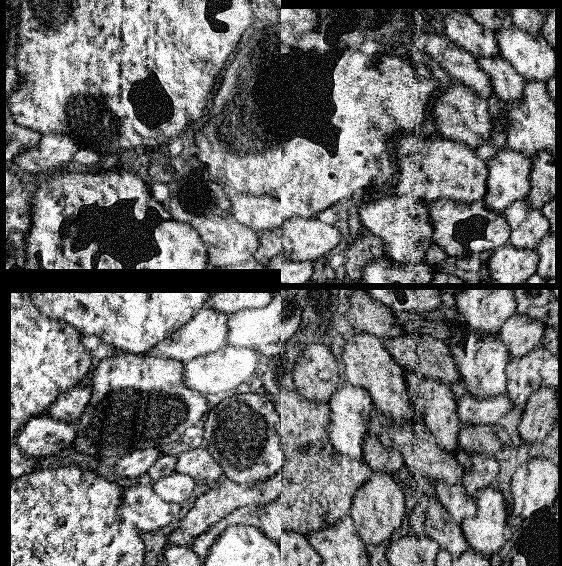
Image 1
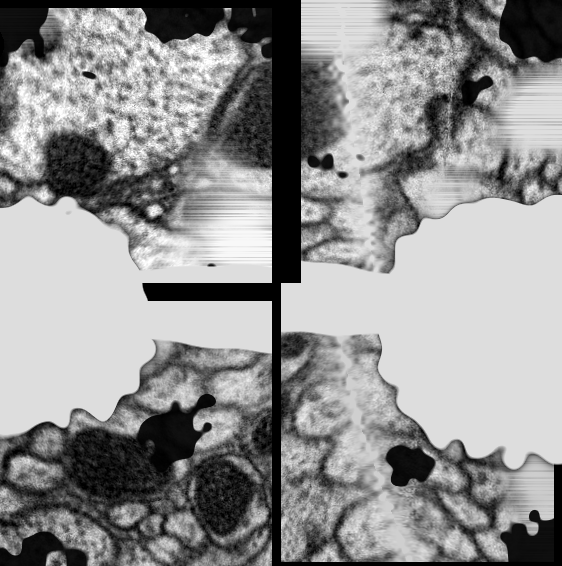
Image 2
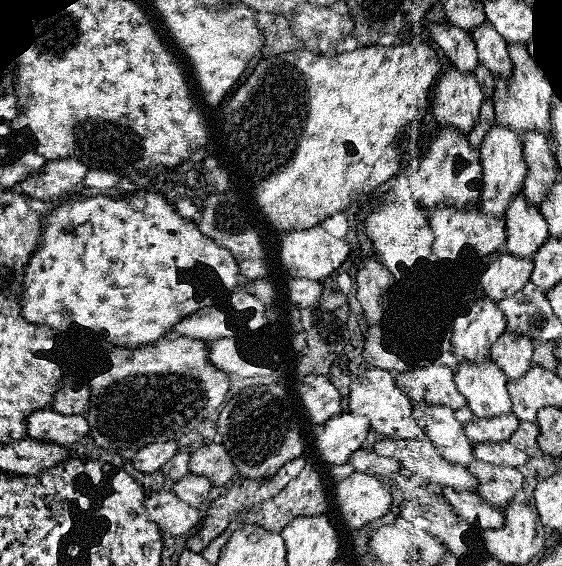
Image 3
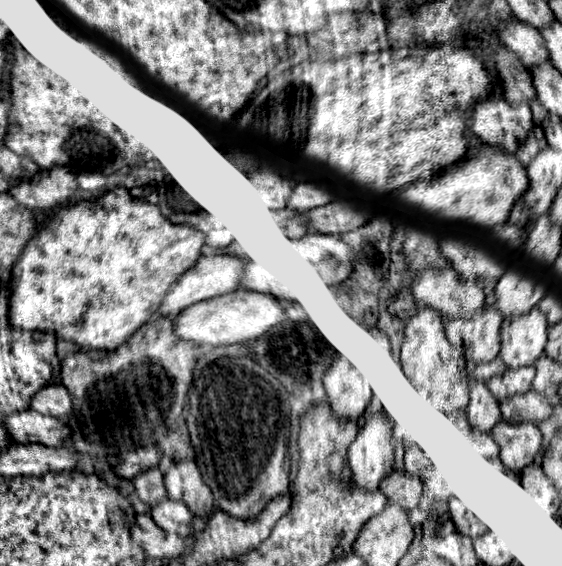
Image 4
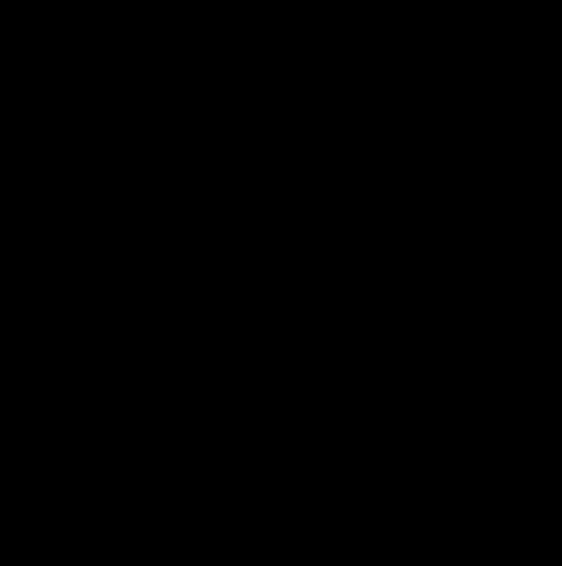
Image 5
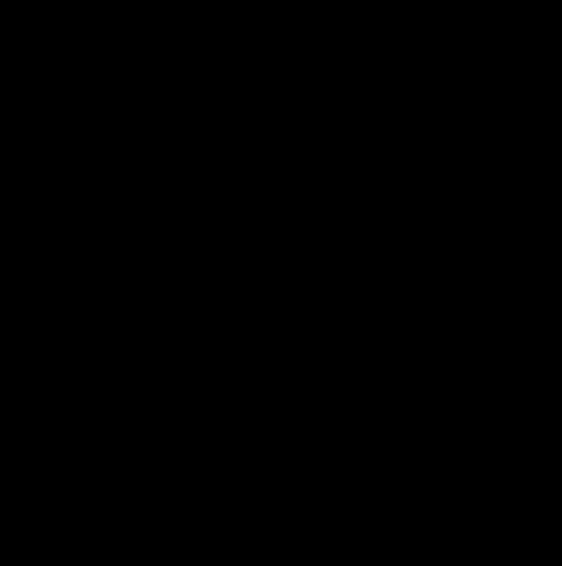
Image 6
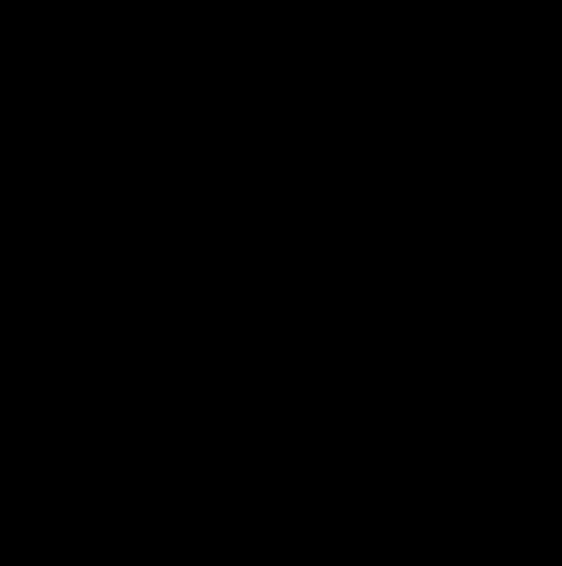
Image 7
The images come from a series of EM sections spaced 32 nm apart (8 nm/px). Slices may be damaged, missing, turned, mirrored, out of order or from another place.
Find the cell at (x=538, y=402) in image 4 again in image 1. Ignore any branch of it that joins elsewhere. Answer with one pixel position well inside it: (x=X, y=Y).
(x=472, y=438)

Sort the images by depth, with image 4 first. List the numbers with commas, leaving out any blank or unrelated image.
4, 3, 2, 1

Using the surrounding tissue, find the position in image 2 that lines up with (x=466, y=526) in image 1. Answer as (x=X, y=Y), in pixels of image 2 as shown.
(x=479, y=534)

